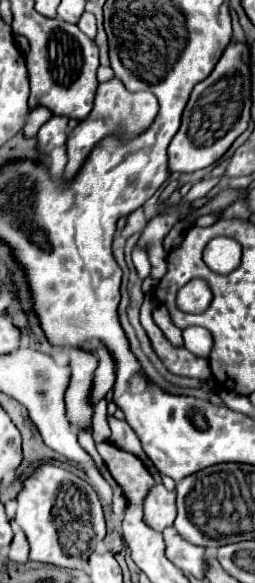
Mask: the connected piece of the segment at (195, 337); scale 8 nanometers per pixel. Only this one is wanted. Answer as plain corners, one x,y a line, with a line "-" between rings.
201,326
185,328
183,340
185,340
185,348
189,352
193,352
199,358
209,358
211,350
213,350
213,336
211,336
209,330
205,330

